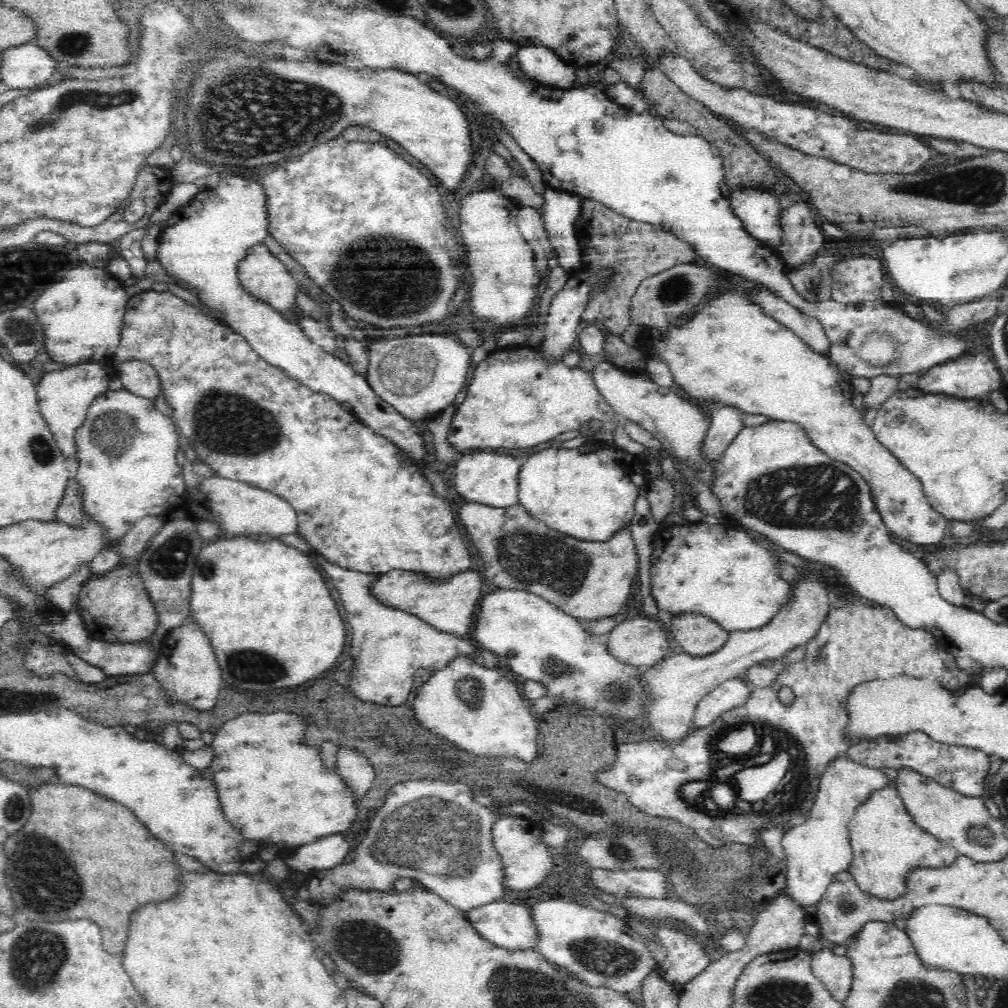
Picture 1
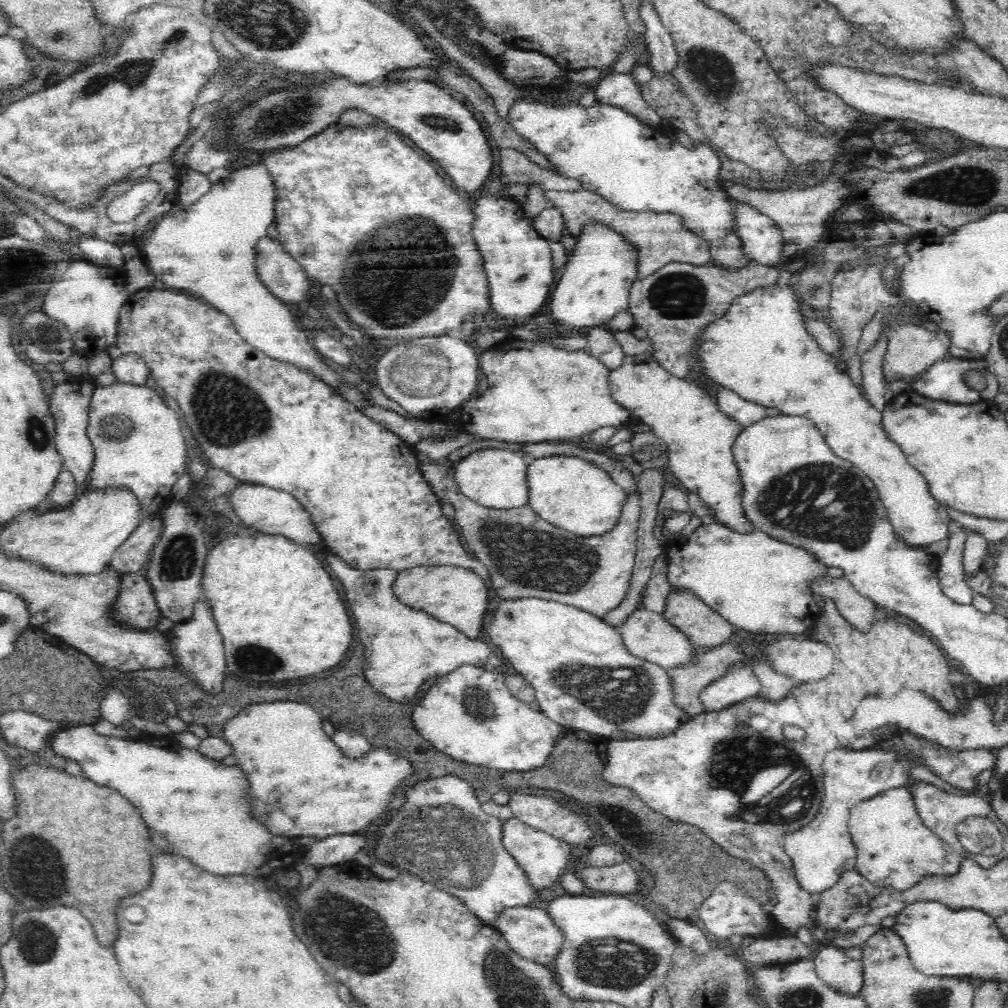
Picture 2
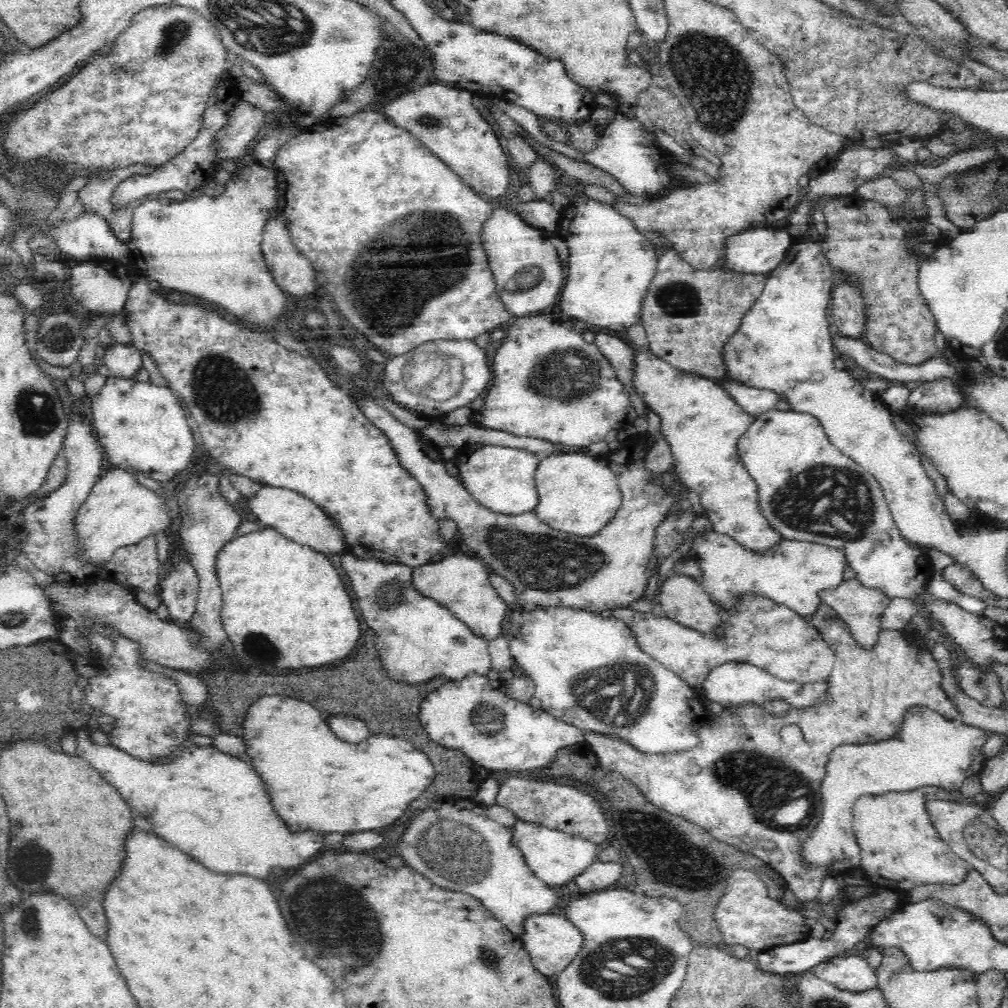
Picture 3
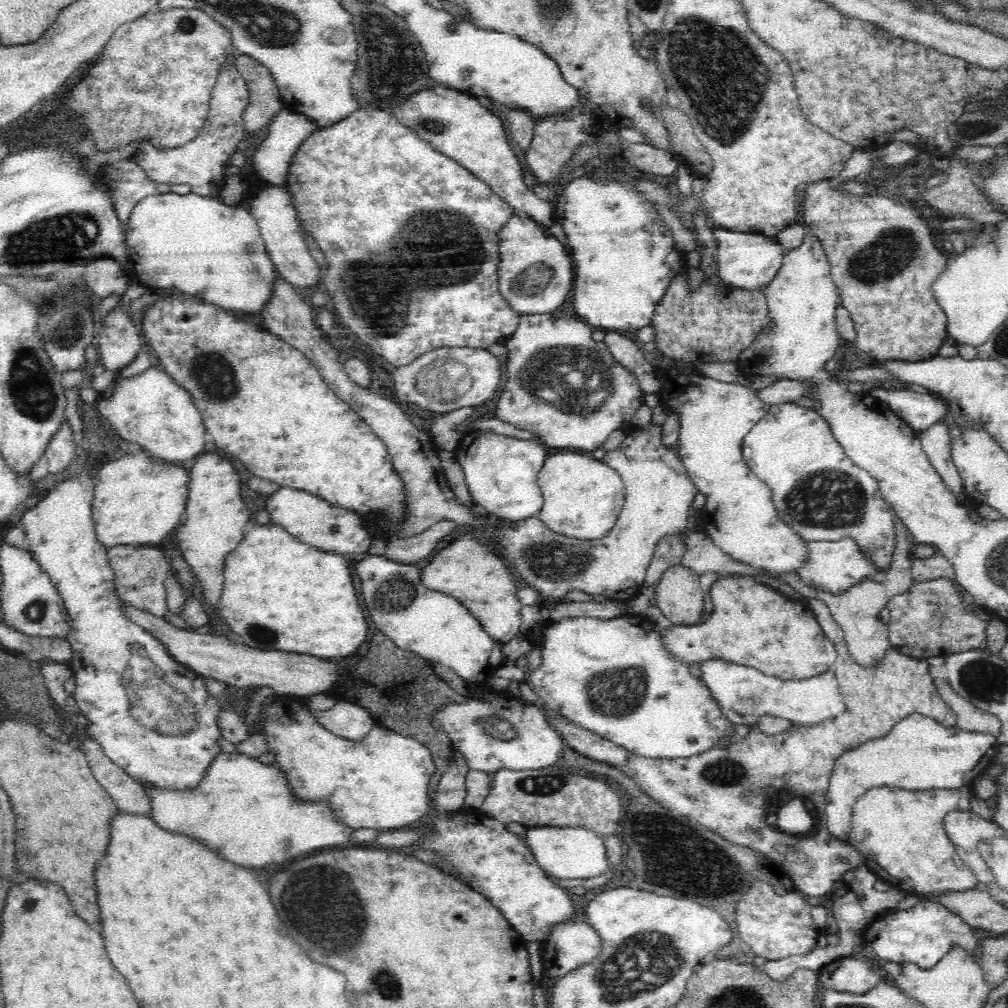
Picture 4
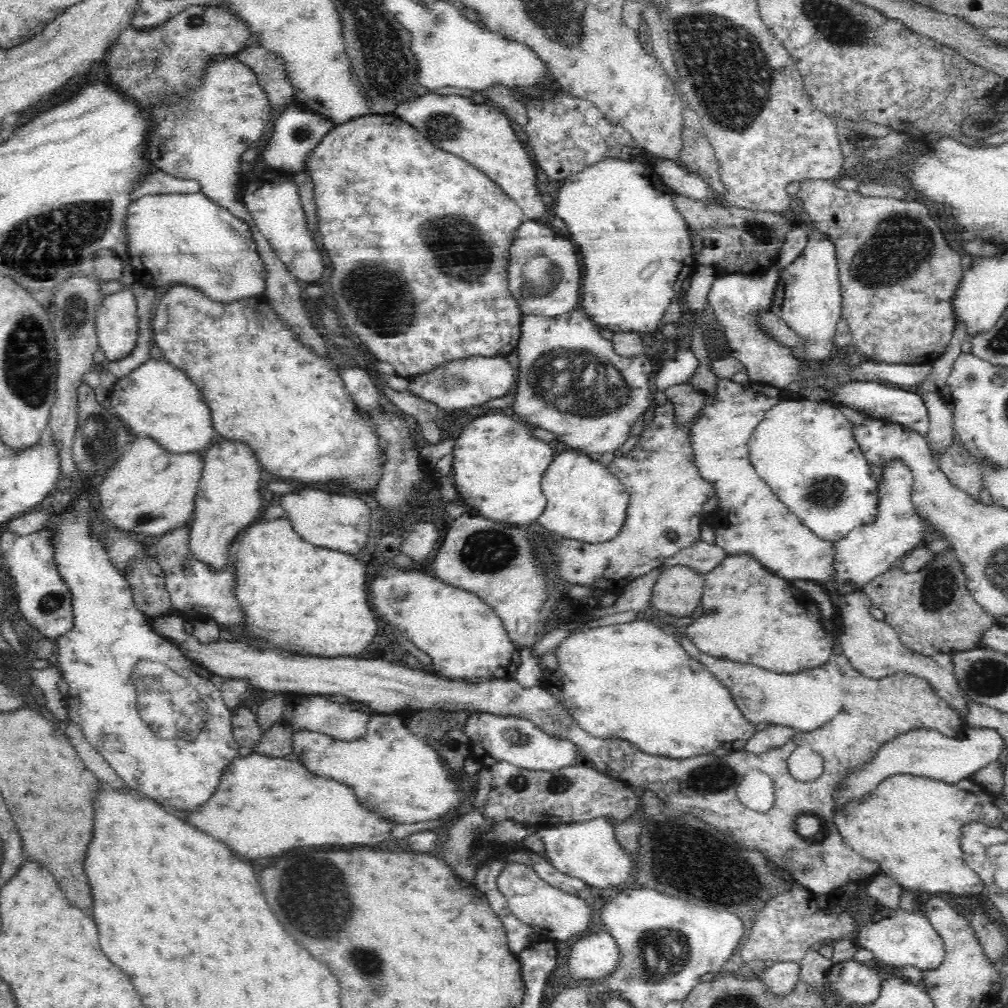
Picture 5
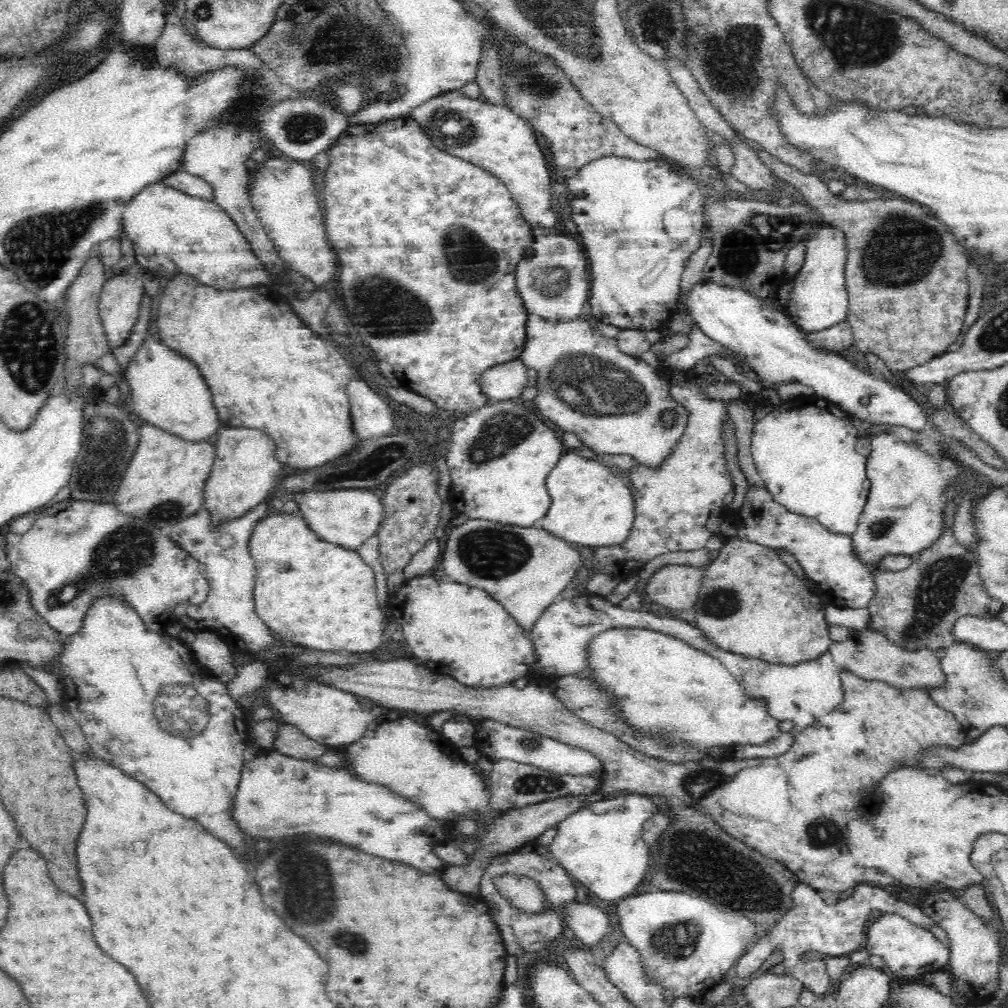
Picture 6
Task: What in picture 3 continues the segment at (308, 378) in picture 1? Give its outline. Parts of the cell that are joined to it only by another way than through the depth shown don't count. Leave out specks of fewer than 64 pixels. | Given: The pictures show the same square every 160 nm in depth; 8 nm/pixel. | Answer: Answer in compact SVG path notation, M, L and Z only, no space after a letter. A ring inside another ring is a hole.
M252 162L248 164L246 168L242 168L236 176L232 176L228 182L226 182L226 192L218 198L212 198L212 196L198 196L198 198L192 198L187 196L181 201L175 201L172 199L164 199L158 197L148 197L141 201L138 207L134 209L133 216L130 219L131 225L131 237L127 242L131 253L132 262L138 267L139 274L145 277L149 282L156 281L160 283L163 291L170 292L184 292L186 294L200 296L204 300L212 300L214 304L223 308L224 314L231 317L235 321L246 323L248 326L250 323L258 324L263 327L274 326L280 316L282 316L286 310L286 294L280 289L280 286L273 280L272 274L269 272L267 263L262 253L262 240L263 230L267 223L267 218L276 210L278 197L280 195L280 186L277 182L277 176L274 168L266 168L260 163Z

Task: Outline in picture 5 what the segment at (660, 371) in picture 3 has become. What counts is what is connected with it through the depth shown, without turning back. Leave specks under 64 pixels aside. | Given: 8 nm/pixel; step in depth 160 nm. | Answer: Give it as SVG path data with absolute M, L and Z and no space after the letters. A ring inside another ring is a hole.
M731 378L719 379L717 385L716 396L711 398L706 394L705 405L692 422L692 430L690 430L692 433L690 442L692 443L692 454L696 459L696 467L700 468L702 478L716 487L716 496L719 498L719 506L715 510L717 519L712 524L712 529L716 534L715 543L728 554L748 553L754 556L762 563L762 567L766 567L768 571L790 582L796 579L815 581L829 593L832 599L862 589L856 587L854 583L844 583L837 588L837 591L830 589L834 582L834 554L836 554L834 541L821 540L816 537L816 534L800 521L800 517L794 515L784 503L780 502L776 493L770 490L769 484L764 484L764 480L760 480L760 476L756 474L756 469L750 461L748 454L750 437L760 421L764 420L768 409L774 408L785 398L782 390L756 382L736 383Z

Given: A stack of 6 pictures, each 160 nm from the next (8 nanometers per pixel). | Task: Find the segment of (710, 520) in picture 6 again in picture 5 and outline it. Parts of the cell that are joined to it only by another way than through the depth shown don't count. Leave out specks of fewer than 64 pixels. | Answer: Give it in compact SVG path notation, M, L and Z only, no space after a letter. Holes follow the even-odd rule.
M667 401L664 406L657 406L651 421L644 427L639 441L631 452L626 452L621 457L615 457L612 464L607 467L616 478L620 478L620 482L624 484L629 494L626 520L624 520L624 526L622 526L619 536L608 542L592 544L560 538L560 542L550 544L548 550L542 548L545 559L551 564L551 568L552 565L558 568L558 574L566 584L570 586L581 584L594 590L610 591L618 595L629 582L661 566L665 558L674 556L682 548L688 548L701 541L700 524L703 524L704 504L716 495L716 487L702 478L696 467L696 459L692 454L692 443L690 442L691 424L692 422L688 425L680 425L676 422L674 405L670 402Z

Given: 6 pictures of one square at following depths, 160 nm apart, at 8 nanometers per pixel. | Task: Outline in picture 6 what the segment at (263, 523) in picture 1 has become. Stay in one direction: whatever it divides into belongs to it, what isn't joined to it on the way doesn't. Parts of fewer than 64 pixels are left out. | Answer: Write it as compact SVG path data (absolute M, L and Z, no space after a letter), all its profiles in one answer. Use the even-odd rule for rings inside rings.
M345 488L334 491L302 491L293 496L308 527L322 541L357 551L368 538L380 529L383 521L383 502L373 489Z

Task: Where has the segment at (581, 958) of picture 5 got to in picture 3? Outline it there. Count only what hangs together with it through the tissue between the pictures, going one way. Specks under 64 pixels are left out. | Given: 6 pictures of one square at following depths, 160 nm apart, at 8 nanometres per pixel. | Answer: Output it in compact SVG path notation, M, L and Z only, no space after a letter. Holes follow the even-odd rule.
M534 914L524 920L524 934L520 936L524 949L531 956L536 970L544 976L560 974L576 958L584 944L584 935L566 915Z

